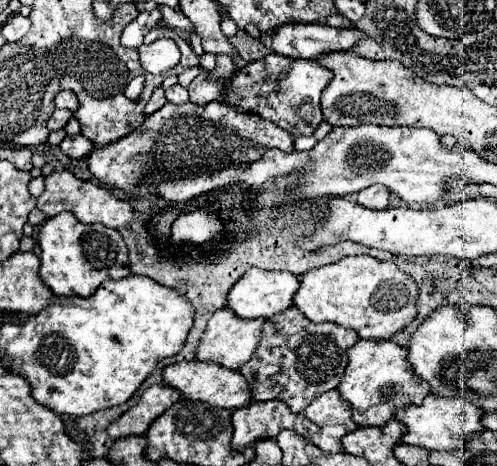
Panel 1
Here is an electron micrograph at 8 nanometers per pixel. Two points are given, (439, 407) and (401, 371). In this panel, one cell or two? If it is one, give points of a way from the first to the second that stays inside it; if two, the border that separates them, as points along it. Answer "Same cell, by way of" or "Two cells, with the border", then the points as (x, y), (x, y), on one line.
Two cells, with the border (394, 419), (395, 411), (398, 408), (419, 406), (424, 401), (424, 398), (426, 398), (426, 396), (428, 396), (428, 394), (431, 393)

